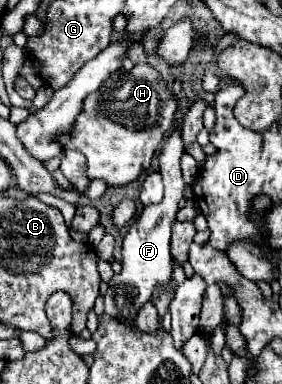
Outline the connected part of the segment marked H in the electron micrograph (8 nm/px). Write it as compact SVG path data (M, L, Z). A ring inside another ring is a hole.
M136 64L128 72L110 74L110 78L100 86L100 90L88 94L82 114L78 114L74 122L74 130L70 130L68 136L58 138L58 142L64 150L78 150L86 156L86 172L92 180L104 180L106 186L124 186L136 180L142 174L142 170L150 168L158 144L172 128L176 108L178 104L172 92L168 90L166 82L158 76L158 72L146 64Z

